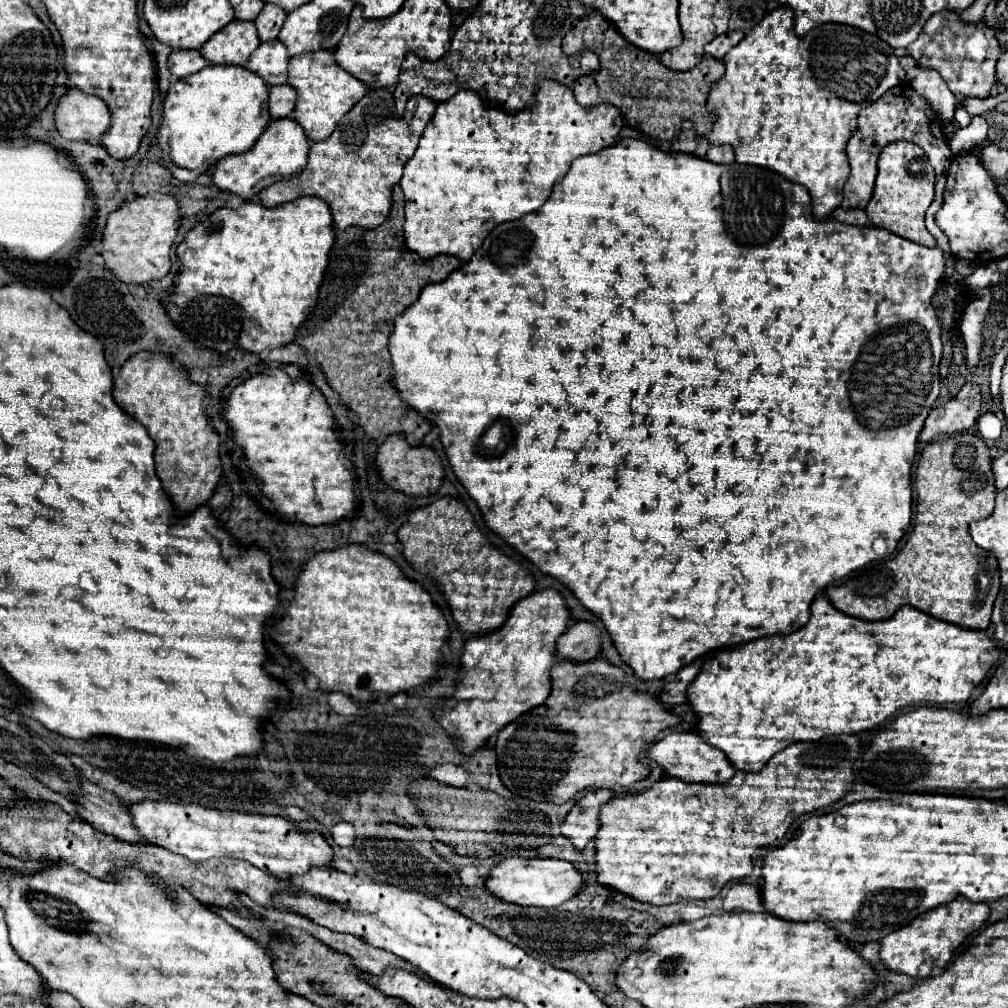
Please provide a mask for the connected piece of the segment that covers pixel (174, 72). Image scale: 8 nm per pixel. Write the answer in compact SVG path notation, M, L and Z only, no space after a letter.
M171 51L167 67L171 71L171 79L183 79L207 67L207 61L199 55L199 51Z

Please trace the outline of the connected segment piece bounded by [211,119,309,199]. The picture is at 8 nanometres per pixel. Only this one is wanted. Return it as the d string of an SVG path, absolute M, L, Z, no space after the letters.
M275 119L269 123L267 131L263 131L263 137L251 147L251 151L243 155L227 155L219 159L213 167L213 183L221 191L231 191L243 199L251 199L255 195L255 187L267 179L267 177L291 177L299 175L307 163L307 151L309 151L309 139L303 133L301 125L297 125L293 119Z

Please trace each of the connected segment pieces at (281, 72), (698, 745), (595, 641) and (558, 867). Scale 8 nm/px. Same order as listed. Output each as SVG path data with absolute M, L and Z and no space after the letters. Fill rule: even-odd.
M273 39L271 43L261 43L255 53L251 53L245 67L271 87L287 83L287 63L287 49L277 39Z
M669 733L649 747L647 757L655 761L667 775L685 783L725 783L735 775L735 767L727 763L723 751L701 741L701 737L695 733Z
M573 623L559 639L555 647L559 659L569 659L575 663L591 661L599 657L599 631L593 623Z
M507 857L499 861L499 865L495 865L485 879L485 889L493 897L505 903L515 903L523 907L529 907L529 905L557 907L563 901L573 899L581 889L581 885L583 885L583 879L571 863L559 861L559 859L539 859L539 857L533 857L533 859Z

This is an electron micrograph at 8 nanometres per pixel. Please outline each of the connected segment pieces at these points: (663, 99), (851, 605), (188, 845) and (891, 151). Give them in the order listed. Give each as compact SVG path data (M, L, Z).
M595 11L581 19L563 39L565 55L579 55L583 51L593 51L601 61L601 69L575 81L573 95L581 107L597 107L601 103L613 105L621 111L629 127L659 141L673 141L679 135L683 121L693 123L697 137L709 135L711 115L707 115L705 103L713 87L711 83L717 83L725 75L725 65L719 59L705 55L691 71L671 71L663 67L655 55L633 47L611 23L607 23Z
M953 437L925 445L915 469L915 493L913 531L909 533L903 549L897 553L897 557L869 563L853 573L847 581L827 587L831 605L841 613L863 621L883 621L893 617L899 607L911 605L939 621L953 623L963 629L987 629L991 621L991 607L995 595L999 593L999 565L995 563L993 555L987 555L975 547L969 535L969 523L989 517L995 507L997 489L991 479L989 447L981 439L973 439L973 443L963 445Z
M139 801L127 803L143 843L157 845L173 851L193 863L203 863L213 857L231 857L249 861L273 877L303 875L313 865L331 865L331 847L325 837L311 831L301 831L297 825L283 817L249 815L239 811L217 811L197 803L171 803L171 801Z
M897 141L887 145L877 161L877 181L873 197L865 209L869 215L869 221L873 227L883 227L903 239L909 239L913 243L935 247L933 235L925 229L925 211L933 201L933 187L935 187L935 171L931 171L931 165L927 161L927 155L923 149L919 149L913 143Z

